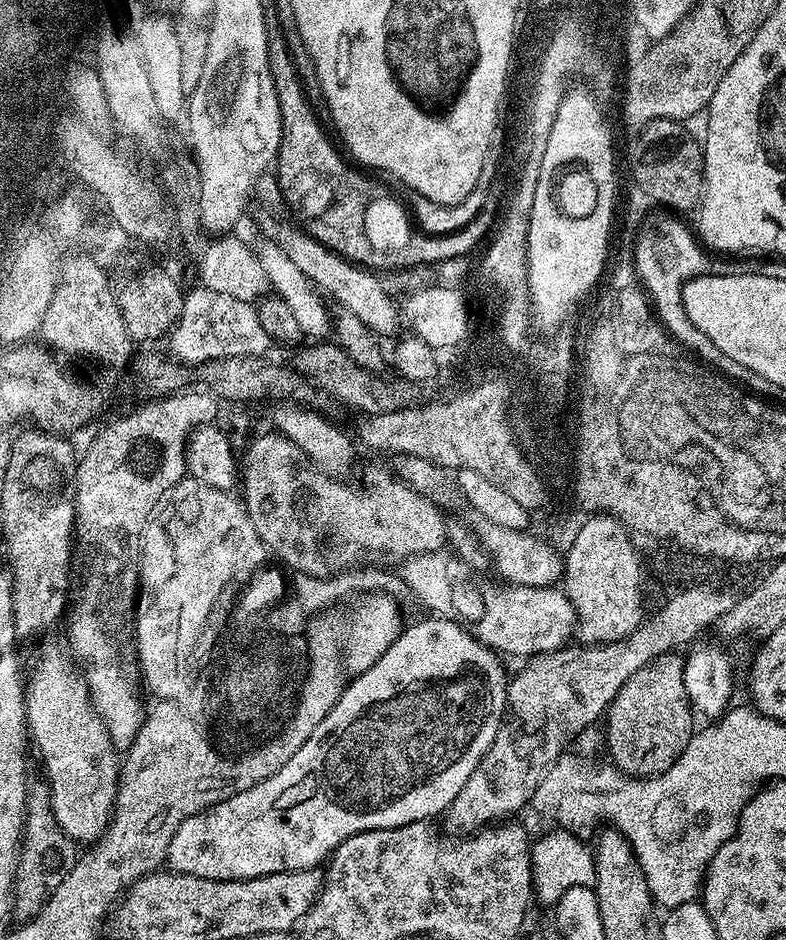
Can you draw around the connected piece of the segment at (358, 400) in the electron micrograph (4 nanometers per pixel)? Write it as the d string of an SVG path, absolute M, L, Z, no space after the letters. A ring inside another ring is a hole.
M312 342L309 345L309 348L301 347L299 349L301 352L296 356L294 368L313 388L321 393L329 392L334 399L341 400L342 403L349 404L352 408L364 408L360 410L399 410L411 401L408 399L411 398L413 389L407 383L391 384L390 381L383 380L383 375L367 372L365 368L360 368L358 362L354 362L354 358L350 358L348 351L340 347L339 344L335 342Z

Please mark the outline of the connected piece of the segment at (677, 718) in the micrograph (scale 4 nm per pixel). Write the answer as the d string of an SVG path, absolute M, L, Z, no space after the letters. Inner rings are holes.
M676 650L654 657L636 673L630 674L629 680L618 690L606 711L606 719L603 721L604 740L608 743L609 754L612 755L609 757L611 763L622 769L627 776L656 776L675 762L692 736L694 709L689 704L683 686L684 661L685 657Z

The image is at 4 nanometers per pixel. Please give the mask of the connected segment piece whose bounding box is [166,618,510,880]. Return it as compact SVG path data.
M443 618L428 619L432 620L420 620L417 624L409 623L401 631L400 637L390 646L390 650L386 650L386 654L382 654L382 658L378 658L378 662L374 662L370 670L349 679L347 690L338 698L330 714L326 714L322 722L318 722L318 730L314 730L314 734L306 738L304 745L296 751L294 758L290 758L290 762L286 762L286 766L282 766L282 770L270 774L270 778L258 782L258 786L250 786L250 790L242 790L238 794L227 796L225 800L219 800L205 812L186 818L186 822L178 826L168 847L167 867L173 872L211 880L249 880L266 874L297 872L323 865L343 840L359 832L397 828L419 820L431 821L436 818L432 816L438 815L439 812L440 815L447 813L454 798L458 796L462 786L466 785L466 780L474 773L480 759L490 750L491 743L494 742L495 734L505 717L510 676L509 673L504 673L502 662L504 660L482 641L471 636L462 624Z

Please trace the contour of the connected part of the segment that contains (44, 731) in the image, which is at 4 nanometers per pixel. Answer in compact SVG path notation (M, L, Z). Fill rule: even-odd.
M48 644L36 669L26 676L27 733L33 749L40 751L40 760L44 763L44 772L49 792L52 793L52 809L56 821L60 823L71 840L77 842L95 842L103 836L112 821L112 812L116 809L116 791L120 786L122 756L108 732L104 719L96 712L92 696L88 693L88 682L81 665L74 659L67 647L59 648Z

